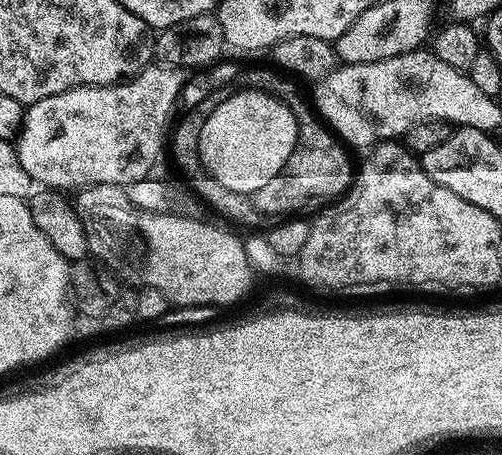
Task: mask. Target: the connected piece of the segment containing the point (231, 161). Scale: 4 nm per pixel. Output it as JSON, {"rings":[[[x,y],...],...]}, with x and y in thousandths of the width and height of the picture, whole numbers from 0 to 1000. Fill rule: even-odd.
{"rings":[[[502,191],[474,193],[400,268],[394,341],[410,378],[460,420],[502,426],[564,376],[592,310],[582,244],[542,204]]]}

